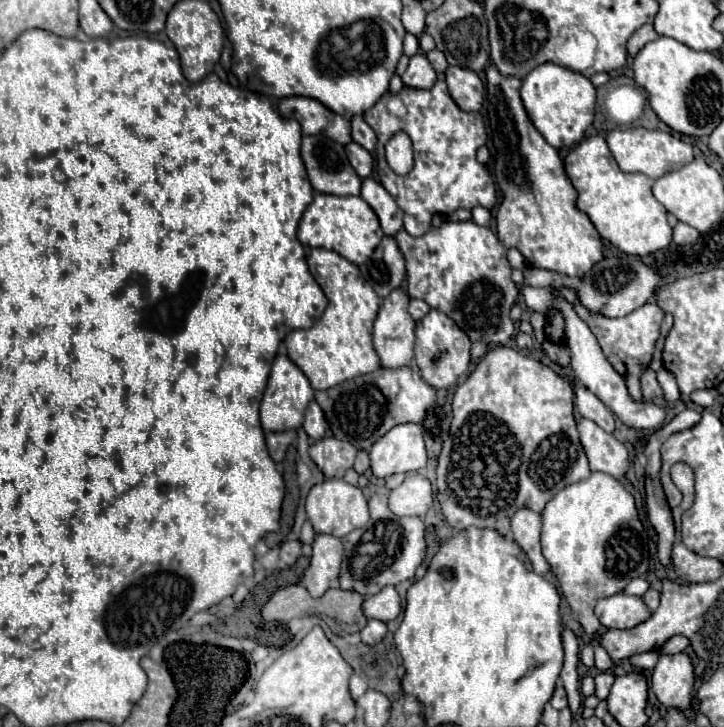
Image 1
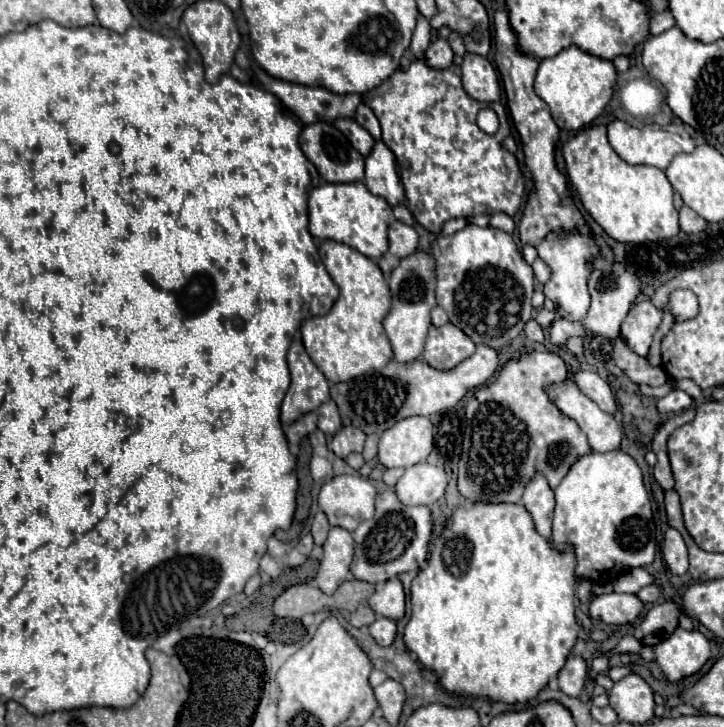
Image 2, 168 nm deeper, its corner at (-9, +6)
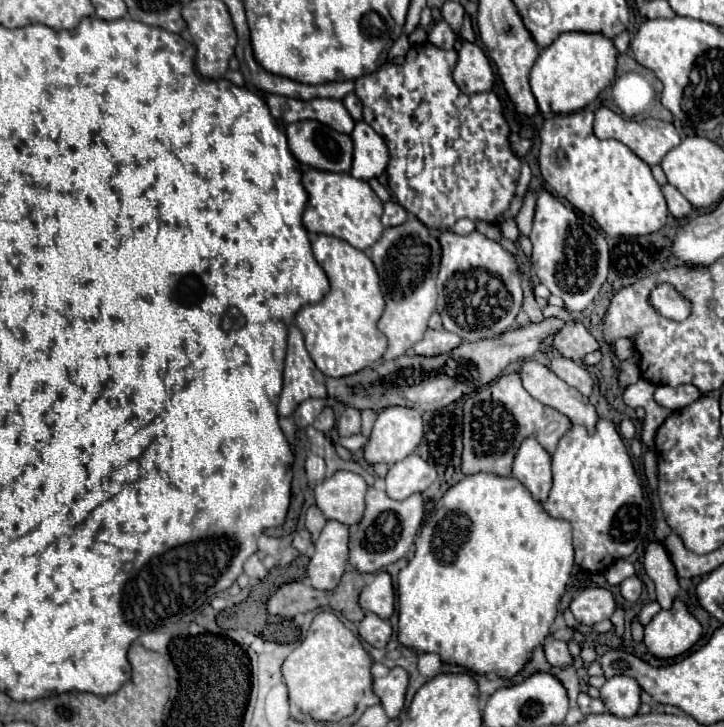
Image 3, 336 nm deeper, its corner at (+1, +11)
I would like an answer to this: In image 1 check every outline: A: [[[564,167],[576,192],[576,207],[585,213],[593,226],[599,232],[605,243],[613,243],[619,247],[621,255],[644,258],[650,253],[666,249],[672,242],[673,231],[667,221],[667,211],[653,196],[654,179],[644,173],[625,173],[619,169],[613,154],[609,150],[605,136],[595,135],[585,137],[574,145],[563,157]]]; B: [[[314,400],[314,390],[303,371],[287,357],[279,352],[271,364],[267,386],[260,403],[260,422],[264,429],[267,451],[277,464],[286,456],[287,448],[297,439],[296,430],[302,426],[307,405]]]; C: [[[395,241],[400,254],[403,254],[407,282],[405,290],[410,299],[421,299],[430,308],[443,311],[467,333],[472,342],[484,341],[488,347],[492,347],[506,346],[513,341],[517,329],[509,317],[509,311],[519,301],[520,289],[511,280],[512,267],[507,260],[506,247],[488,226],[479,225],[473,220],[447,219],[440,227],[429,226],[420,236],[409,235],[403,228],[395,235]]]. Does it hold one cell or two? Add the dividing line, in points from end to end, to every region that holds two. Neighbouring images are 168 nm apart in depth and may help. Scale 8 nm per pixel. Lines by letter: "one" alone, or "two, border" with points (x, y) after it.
A: one
B: two, border (295, 430), (267, 430), (264, 432)
C: one

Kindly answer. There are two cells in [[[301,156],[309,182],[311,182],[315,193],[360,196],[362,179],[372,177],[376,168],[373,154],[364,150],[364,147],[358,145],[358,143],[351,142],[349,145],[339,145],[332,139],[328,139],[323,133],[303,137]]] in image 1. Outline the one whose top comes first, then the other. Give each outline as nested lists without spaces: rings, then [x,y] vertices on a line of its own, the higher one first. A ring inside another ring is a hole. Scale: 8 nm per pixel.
[[[323,133],[318,135],[307,135],[302,139],[301,156],[306,167],[309,182],[314,192],[328,193],[338,196],[360,196],[362,179],[353,170],[344,146],[328,139]]]
[[[351,142],[344,146],[349,164],[361,179],[372,177],[375,172],[376,162],[373,154],[364,150],[358,143]]]

